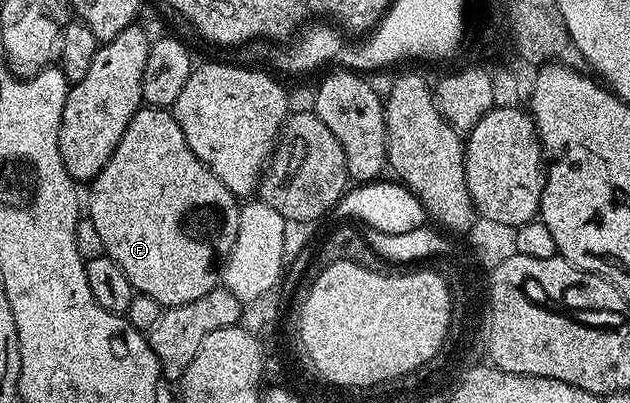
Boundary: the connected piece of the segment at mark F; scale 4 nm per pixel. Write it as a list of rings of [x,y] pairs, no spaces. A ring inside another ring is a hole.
[[[168,109],[138,110],[131,124],[127,124],[127,132],[123,132],[115,152],[111,152],[111,160],[103,164],[88,190],[87,217],[103,240],[104,257],[115,260],[115,264],[123,268],[136,293],[151,296],[151,300],[168,308],[191,304],[191,300],[207,296],[207,292],[218,285],[219,259],[233,249],[239,232],[241,206],[237,195],[226,188],[223,180],[219,180],[195,152],[191,152],[183,128],[179,128]]]

